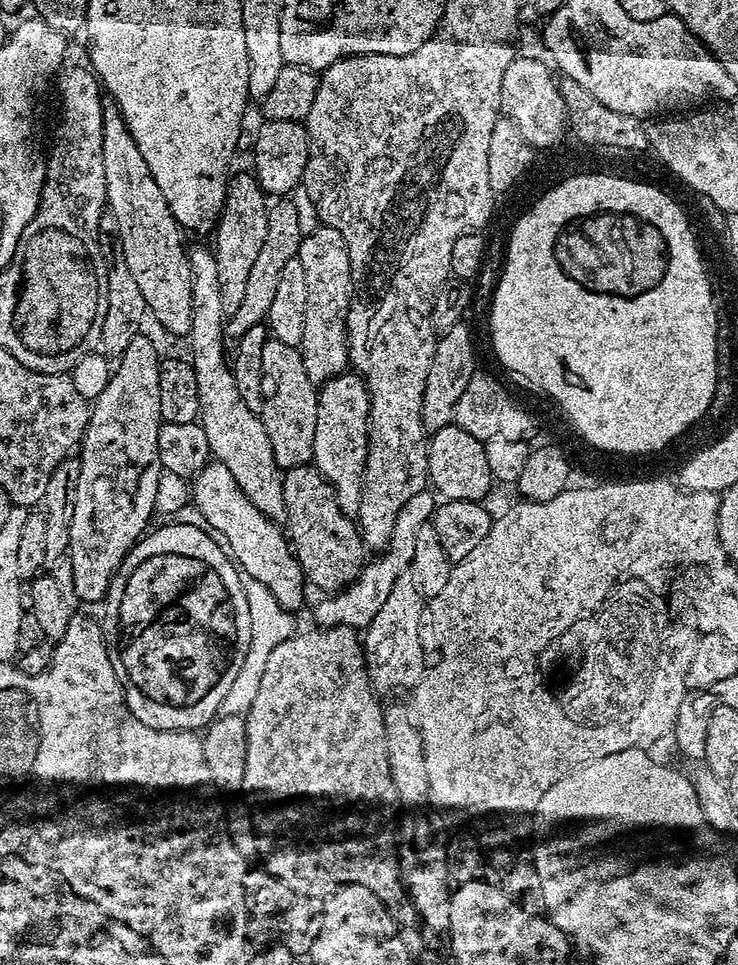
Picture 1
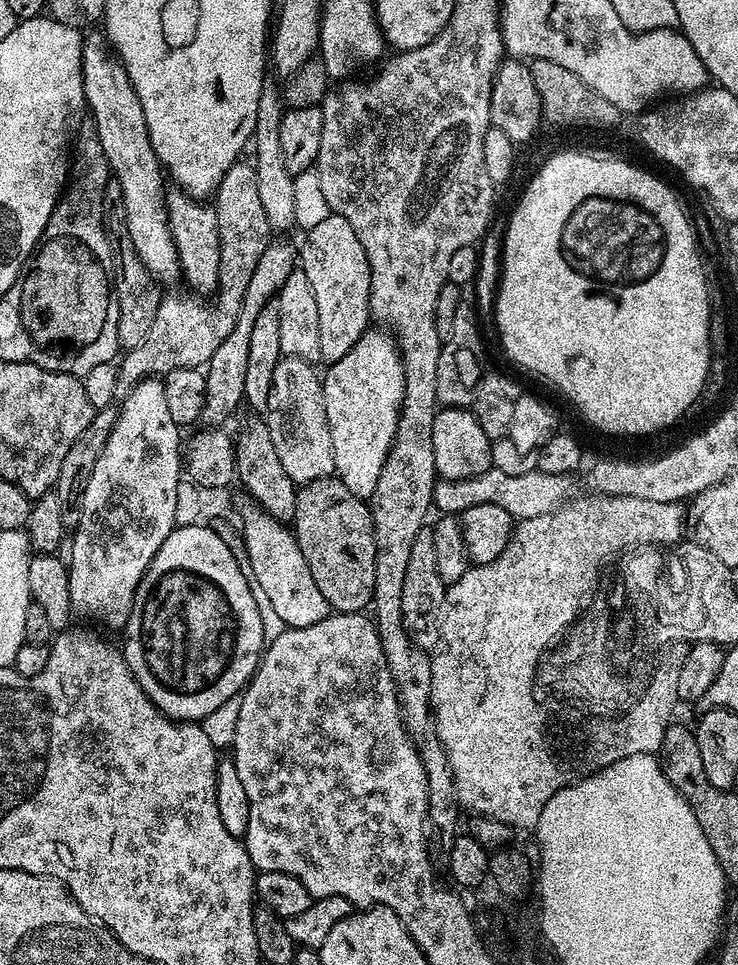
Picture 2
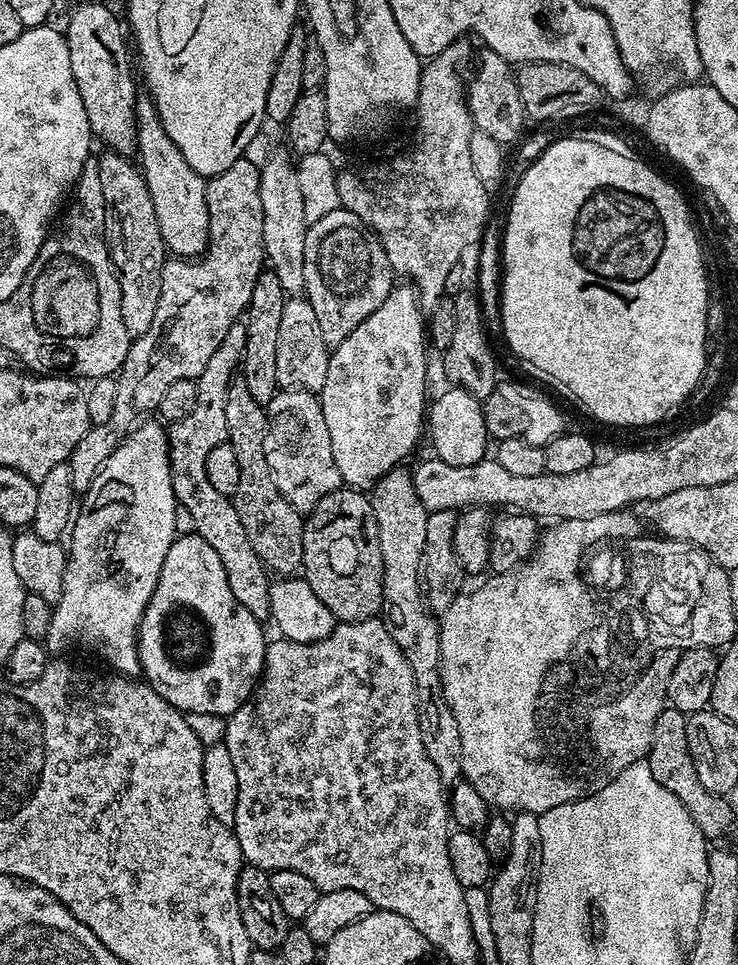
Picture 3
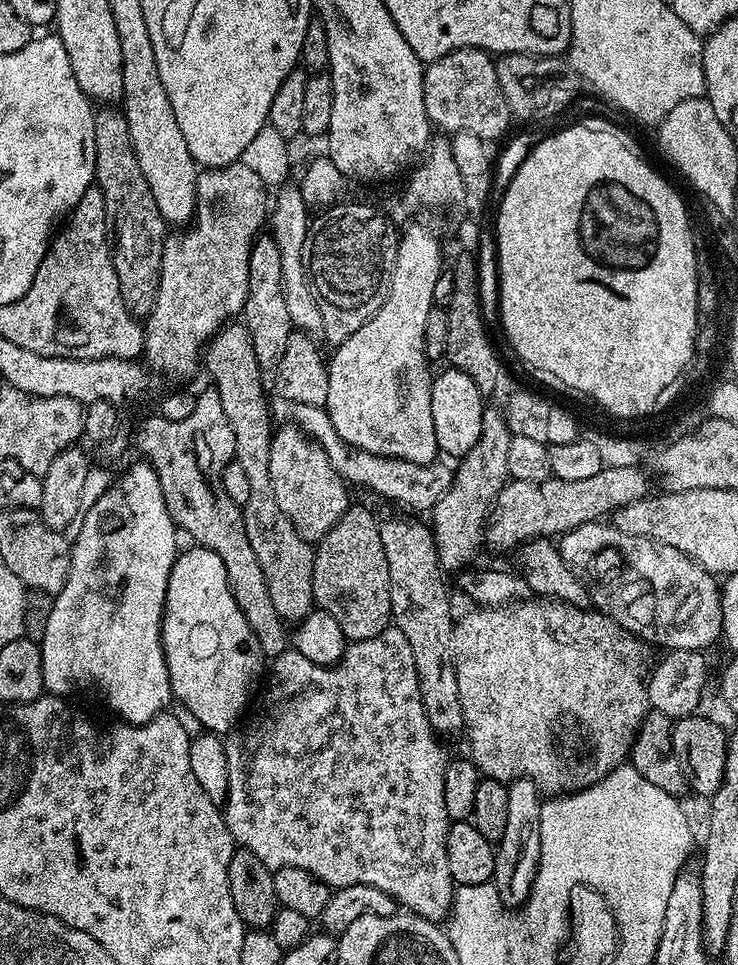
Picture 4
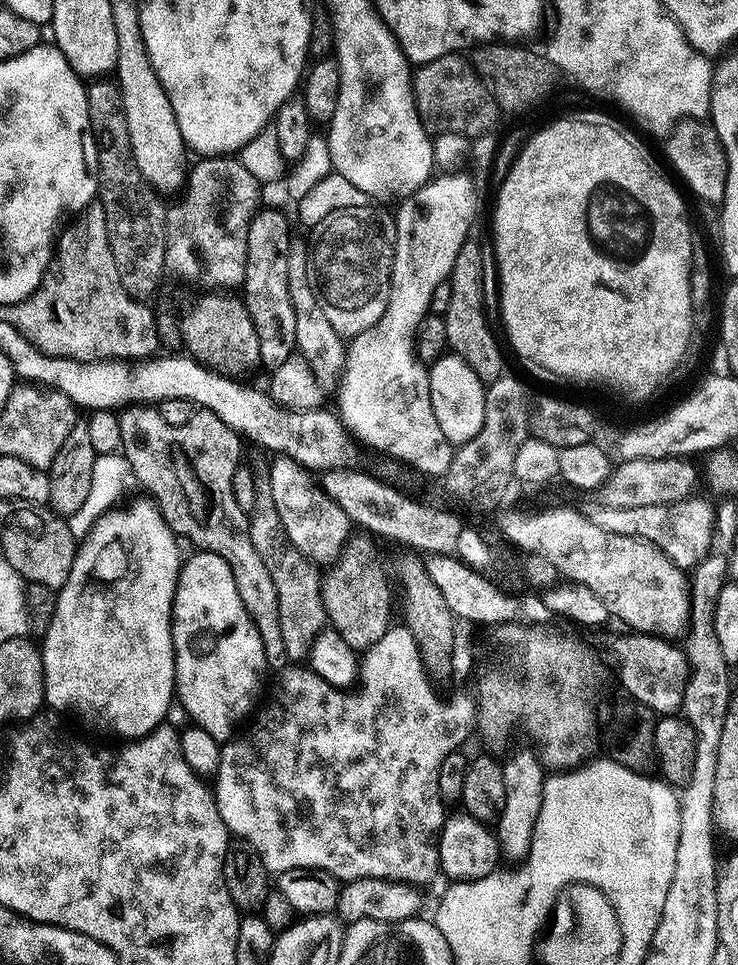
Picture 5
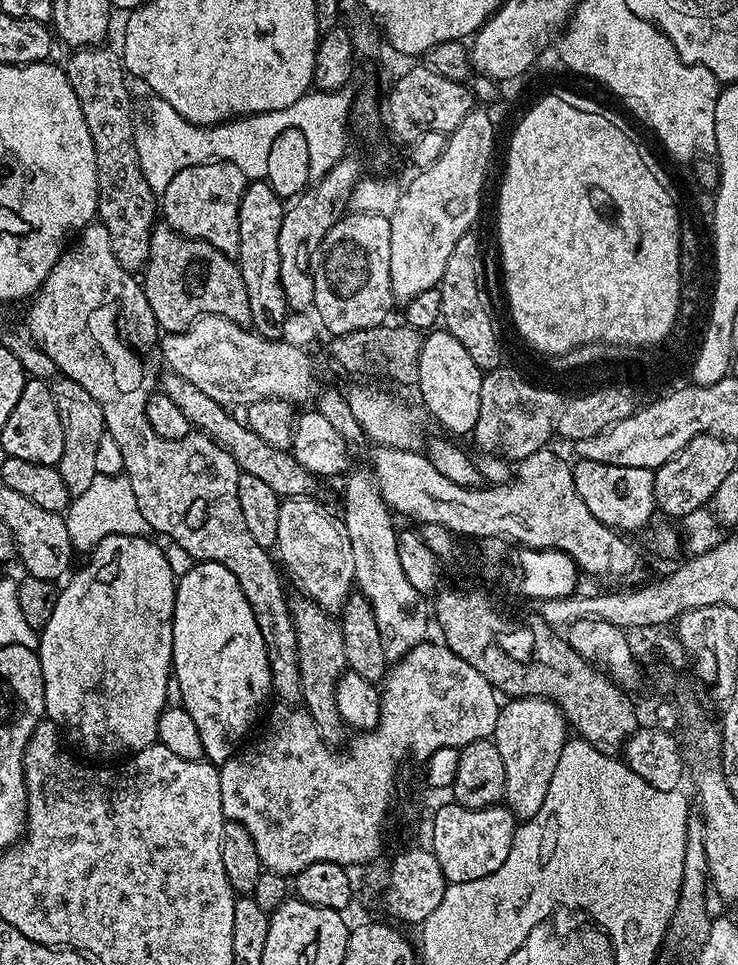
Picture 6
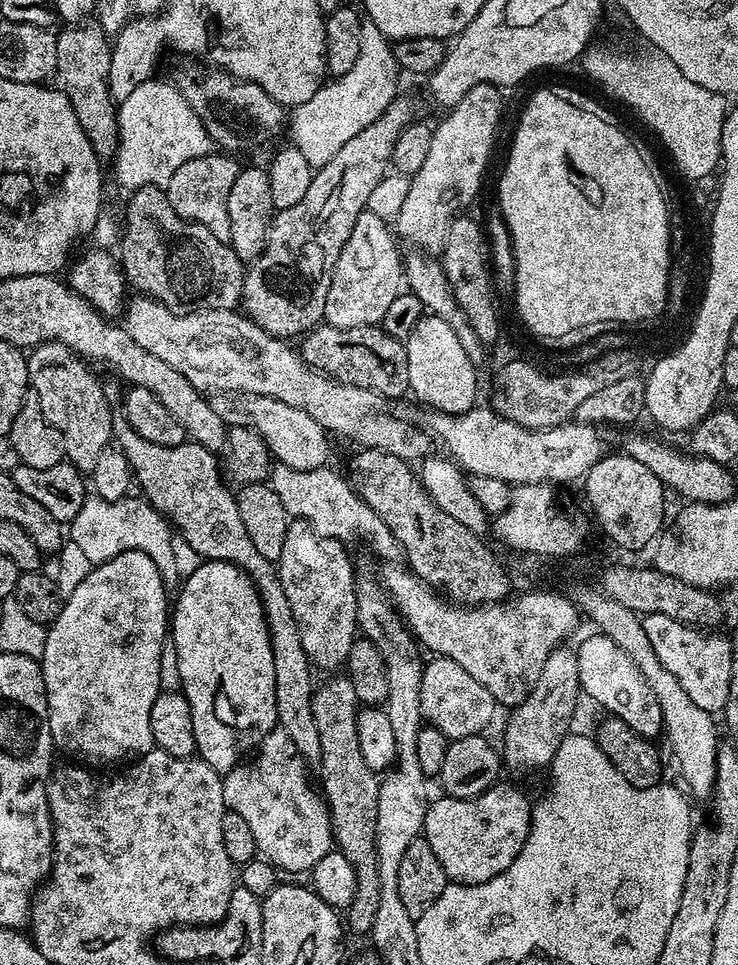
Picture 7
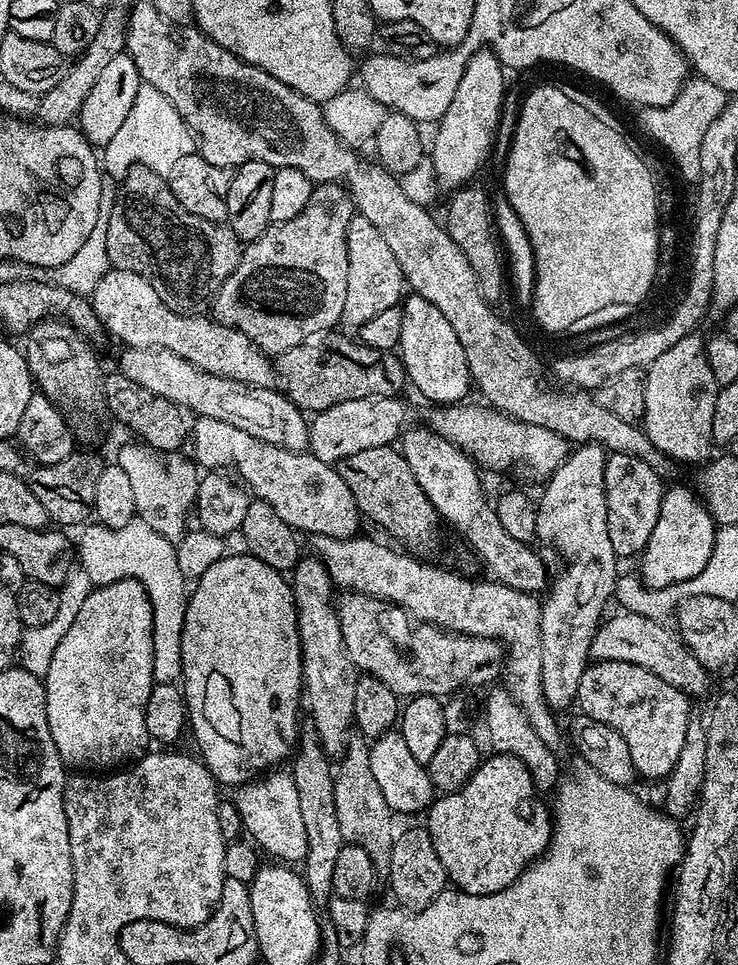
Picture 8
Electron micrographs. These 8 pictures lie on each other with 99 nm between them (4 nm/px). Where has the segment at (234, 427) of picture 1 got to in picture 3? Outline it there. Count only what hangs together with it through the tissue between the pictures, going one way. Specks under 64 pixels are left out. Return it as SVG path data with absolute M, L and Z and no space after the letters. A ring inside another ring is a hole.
M151 96L136 98L136 151L140 156L138 167L150 190L150 202L154 202L154 214L158 218L158 230L164 239L165 249L176 258L199 258L208 248L210 214L206 204L206 180L198 175L194 166L182 158L182 150L174 146L166 126L158 118L158 110Z

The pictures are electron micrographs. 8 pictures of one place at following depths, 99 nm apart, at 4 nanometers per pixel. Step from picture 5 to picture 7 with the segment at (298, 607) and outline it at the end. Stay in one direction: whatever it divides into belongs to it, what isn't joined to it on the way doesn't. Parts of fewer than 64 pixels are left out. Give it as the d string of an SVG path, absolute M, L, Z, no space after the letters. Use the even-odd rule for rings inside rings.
M332 674L324 685L312 693L314 722L318 726L318 739L322 742L322 754L318 771L322 795L332 814L332 834L335 847L354 866L356 885L354 902L346 909L346 928L356 936L367 937L374 926L375 911L381 884L378 883L378 850L376 849L376 823L378 822L377 773L366 766L362 750L358 750L358 701L354 686L346 674Z

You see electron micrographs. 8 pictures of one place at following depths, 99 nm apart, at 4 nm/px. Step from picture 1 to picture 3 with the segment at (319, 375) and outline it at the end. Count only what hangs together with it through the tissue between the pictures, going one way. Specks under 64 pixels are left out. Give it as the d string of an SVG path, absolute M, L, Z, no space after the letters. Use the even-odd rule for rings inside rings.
M341 206L332 213L326 214L324 218L309 223L305 242L305 286L303 291L306 293L310 306L314 306L319 326L322 329L322 338L326 338L328 345L335 346L342 343L352 333L354 326L358 326L358 322L370 318L370 314L374 314L374 310L378 310L378 306L382 306L382 302L386 302L393 287L394 273L386 258L386 250L376 237L376 233L367 224L364 224L362 218L358 218L358 214Z

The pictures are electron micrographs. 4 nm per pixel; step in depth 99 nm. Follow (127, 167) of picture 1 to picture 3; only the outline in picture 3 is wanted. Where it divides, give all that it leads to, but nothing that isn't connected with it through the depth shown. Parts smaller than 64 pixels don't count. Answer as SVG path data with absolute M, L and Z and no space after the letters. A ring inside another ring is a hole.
M80 4L68 20L66 35L70 70L74 74L78 94L82 94L82 106L86 106L86 118L90 118L93 137L99 143L101 140L105 149L117 154L135 153L138 89L132 81L134 60L128 57L130 44L121 17L119 20L104 4Z

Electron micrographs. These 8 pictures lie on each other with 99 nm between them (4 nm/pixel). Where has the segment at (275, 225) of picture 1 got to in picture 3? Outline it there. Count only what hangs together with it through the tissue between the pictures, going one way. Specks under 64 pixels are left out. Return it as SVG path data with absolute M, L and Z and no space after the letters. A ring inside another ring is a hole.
M243 321L230 326L229 333L214 352L202 374L196 378L195 409L186 418L175 421L167 429L168 455L172 458L172 485L179 507L190 511L196 527L195 535L201 536L210 546L214 546L218 558L222 558L222 566L228 575L230 590L234 598L254 618L264 622L272 615L270 610L270 573L263 562L254 554L254 546L250 546L250 538L246 538L246 530L242 530L242 522L238 522L238 510L231 499L214 490L213 483L207 476L207 458L216 446L222 446L228 439L226 426L226 390L232 384L234 375L243 360L246 346L246 328Z

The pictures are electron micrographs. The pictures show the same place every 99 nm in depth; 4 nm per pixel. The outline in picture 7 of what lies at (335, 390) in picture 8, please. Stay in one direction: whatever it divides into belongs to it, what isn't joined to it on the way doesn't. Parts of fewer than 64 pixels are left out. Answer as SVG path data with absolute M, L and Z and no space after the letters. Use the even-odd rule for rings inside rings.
M324 322L299 341L298 351L311 368L344 384L372 389L388 400L406 396L410 390L405 343L386 334L381 325L335 328L333 324Z

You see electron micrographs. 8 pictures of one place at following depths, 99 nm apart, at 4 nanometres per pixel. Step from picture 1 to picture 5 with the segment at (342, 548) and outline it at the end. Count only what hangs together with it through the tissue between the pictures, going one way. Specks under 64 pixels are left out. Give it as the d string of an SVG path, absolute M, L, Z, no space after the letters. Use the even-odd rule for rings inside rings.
M368 534L349 535L344 549L340 552L337 560L333 561L327 569L328 573L323 573L320 582L320 593L322 594L322 602L324 609L328 615L328 624L342 638L342 642L346 642L346 646L363 650L370 648L378 642L378 638L382 638L382 634L386 634L386 630L393 623L392 620L392 592L394 596L394 588L388 585L388 580L384 577L384 570L380 566L379 560L376 558L376 548L372 545L373 537Z

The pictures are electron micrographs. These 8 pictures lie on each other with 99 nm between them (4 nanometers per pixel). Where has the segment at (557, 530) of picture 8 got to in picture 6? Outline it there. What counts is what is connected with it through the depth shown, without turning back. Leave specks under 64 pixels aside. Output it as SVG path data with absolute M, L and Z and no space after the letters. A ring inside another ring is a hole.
M522 696L509 699L507 703L501 707L490 739L498 746L502 766L506 769L503 803L517 821L523 822L534 818L546 799L546 790L550 790L550 778L554 778L558 757L570 739L570 725L560 707L545 696Z

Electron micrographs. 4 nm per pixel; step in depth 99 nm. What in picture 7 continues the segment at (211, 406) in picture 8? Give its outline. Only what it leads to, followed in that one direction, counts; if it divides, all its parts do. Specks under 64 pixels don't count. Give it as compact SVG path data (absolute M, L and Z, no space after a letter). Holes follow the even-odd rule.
M241 392L216 394L211 397L211 402L225 424L254 429L268 444L271 455L287 468L314 470L329 463L329 433L321 424L314 422L314 418L306 414L306 410L298 410L298 406L286 406L286 402L278 402L278 398Z

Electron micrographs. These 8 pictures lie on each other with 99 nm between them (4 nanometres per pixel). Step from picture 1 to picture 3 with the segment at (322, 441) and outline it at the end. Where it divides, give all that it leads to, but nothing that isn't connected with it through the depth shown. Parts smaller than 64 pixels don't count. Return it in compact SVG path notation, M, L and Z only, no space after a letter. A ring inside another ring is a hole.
M408 282L397 283L393 287L392 293L386 298L386 302L382 302L382 306L378 306L378 310L374 310L374 314L370 314L370 318L358 322L358 326L354 326L352 333L342 343L335 345L331 349L328 358L328 369L326 370L326 386L322 386L322 390L318 395L322 406L322 414L326 418L326 430L330 430L330 446L334 450L334 466L338 466L340 479L347 487L357 490L371 490L393 468L405 463L404 459L415 450L420 435L422 437L425 435L426 400L424 404L424 391L428 388L427 351L429 352L426 347L426 316L421 309L416 289Z

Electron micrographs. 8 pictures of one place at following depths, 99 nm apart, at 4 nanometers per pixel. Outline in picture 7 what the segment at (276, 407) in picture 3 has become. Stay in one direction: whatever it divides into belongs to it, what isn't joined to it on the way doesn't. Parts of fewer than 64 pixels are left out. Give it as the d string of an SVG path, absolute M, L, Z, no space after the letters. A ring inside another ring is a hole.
M293 519L286 530L286 538L282 547L282 554L278 561L278 571L282 590L286 590L286 599L290 602L290 611L294 614L294 622L298 622L298 634L302 634L302 650L306 650L306 658L311 662L313 669L324 671L324 674L332 674L337 670L343 669L348 662L350 646L358 638L358 621L356 619L356 582L357 573L352 573L352 560L348 557L345 541L335 540L335 538L326 538L320 536L311 525L304 520Z

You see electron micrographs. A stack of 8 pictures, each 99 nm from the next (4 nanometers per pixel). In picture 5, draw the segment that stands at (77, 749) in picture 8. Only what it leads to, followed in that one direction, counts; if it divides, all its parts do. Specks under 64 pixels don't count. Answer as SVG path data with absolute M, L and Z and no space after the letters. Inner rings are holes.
M151 499L136 500L133 504L125 503L123 506L112 508L94 526L83 540L79 541L76 549L76 557L70 566L70 574L66 582L56 592L56 605L54 614L50 618L50 626L42 637L40 657L42 658L42 670L44 671L44 702L51 711L57 714L73 712L84 724L97 728L100 732L109 732L112 736L121 736L121 741L137 740L140 736L150 735L155 728L165 723L167 707L174 697L176 690L176 655L172 645L172 602L174 590L182 557L175 542L176 533L170 530L170 526L162 518L162 514L156 509Z

